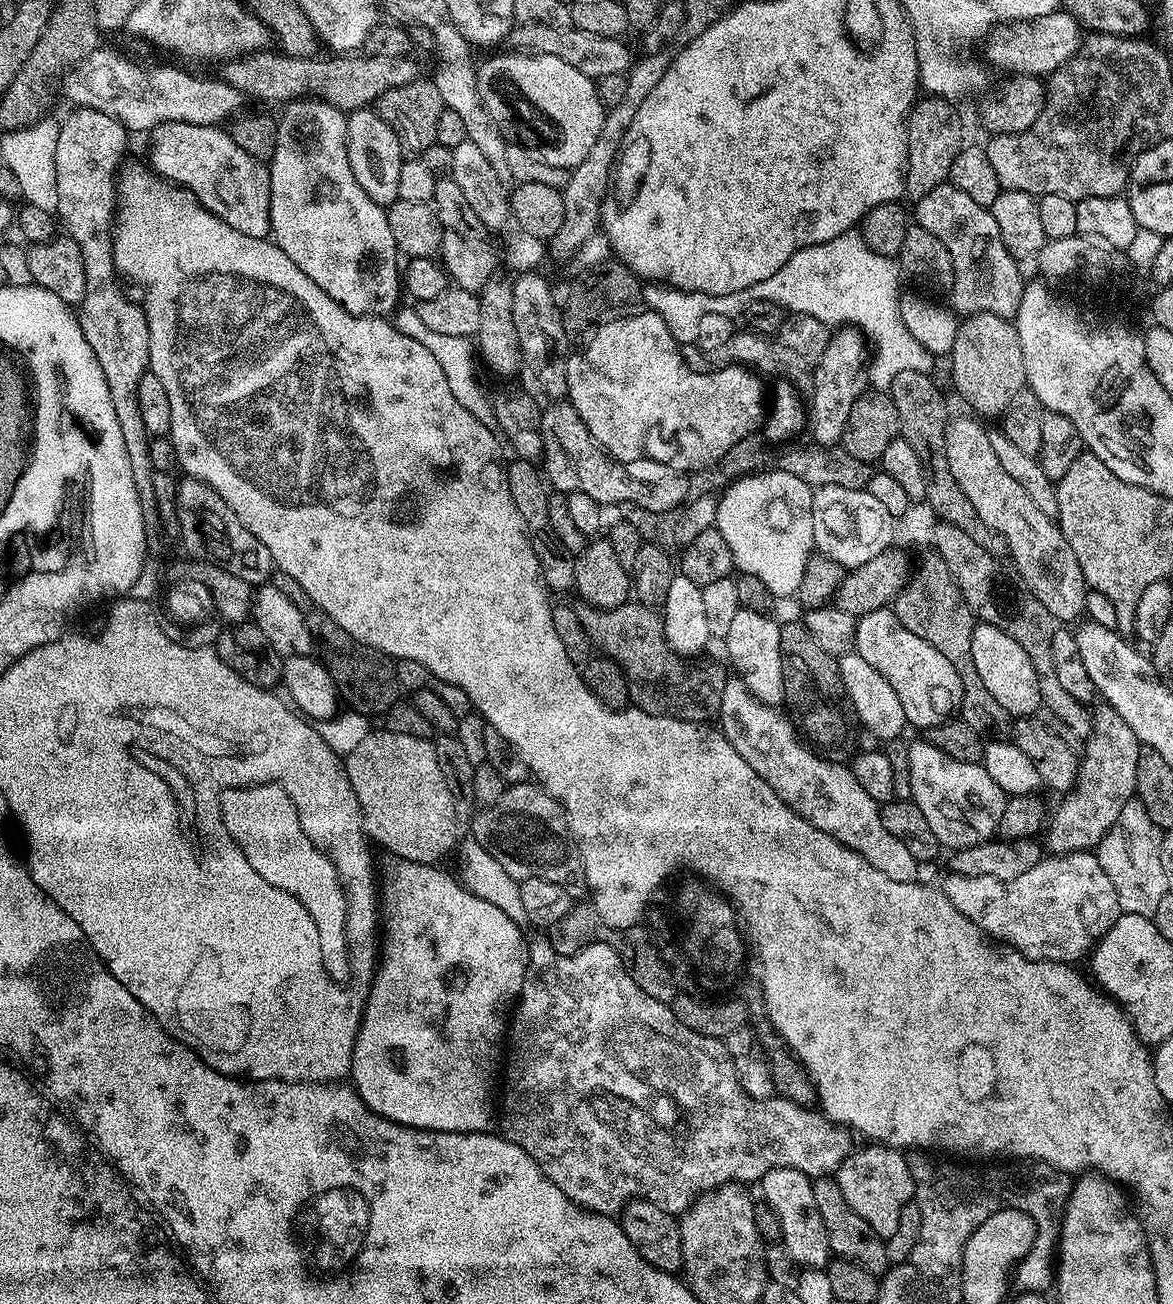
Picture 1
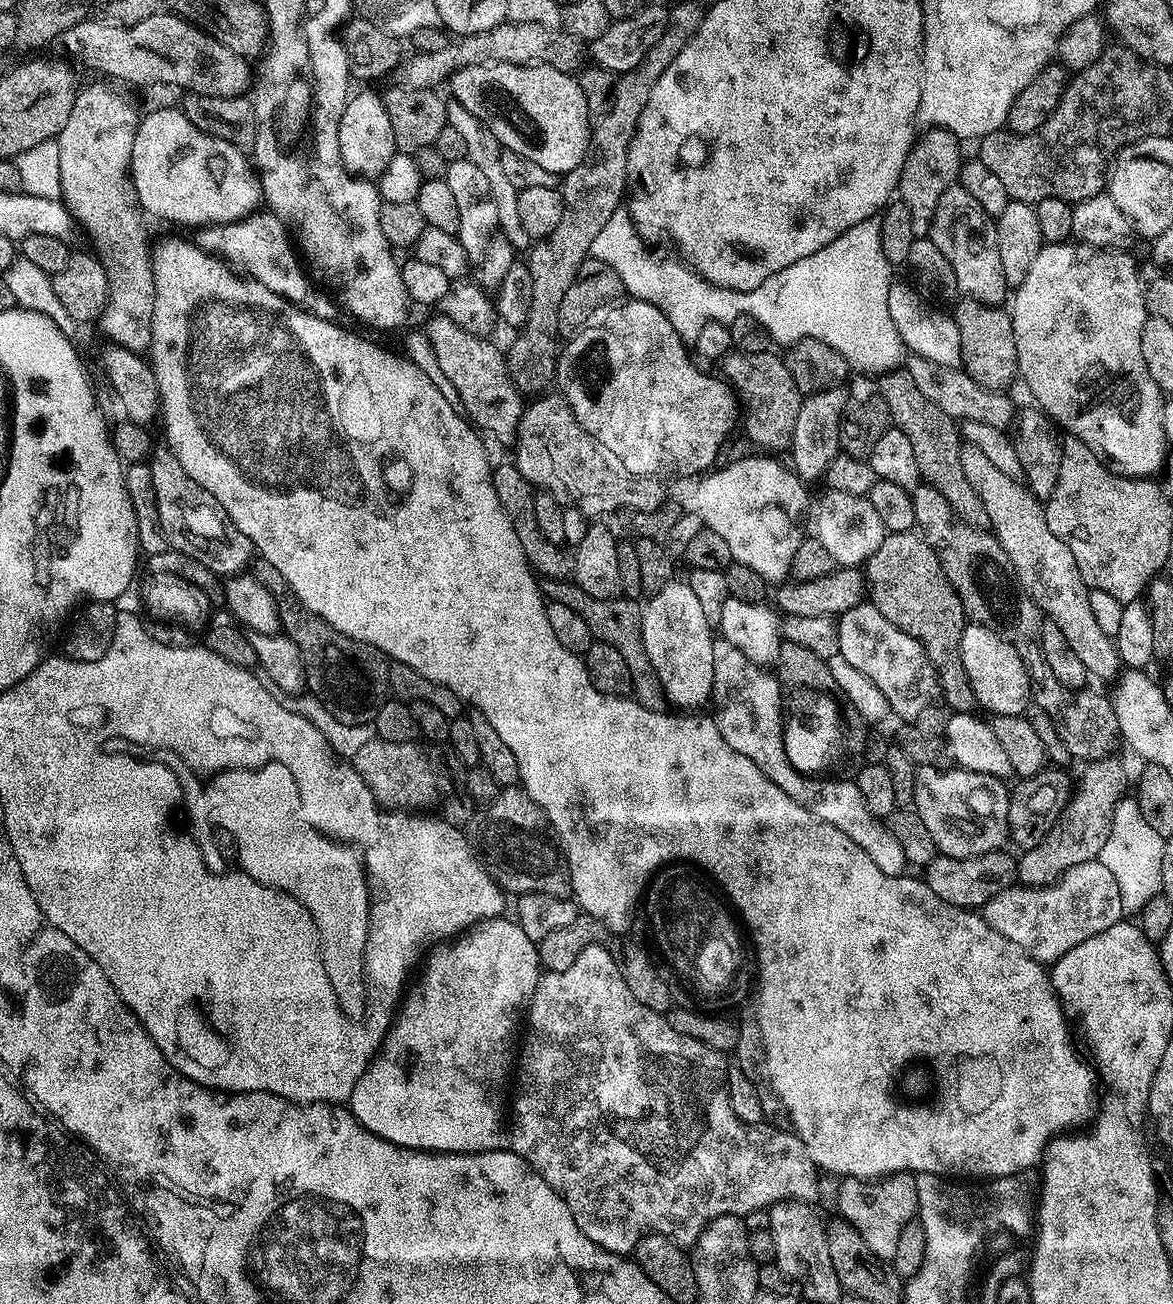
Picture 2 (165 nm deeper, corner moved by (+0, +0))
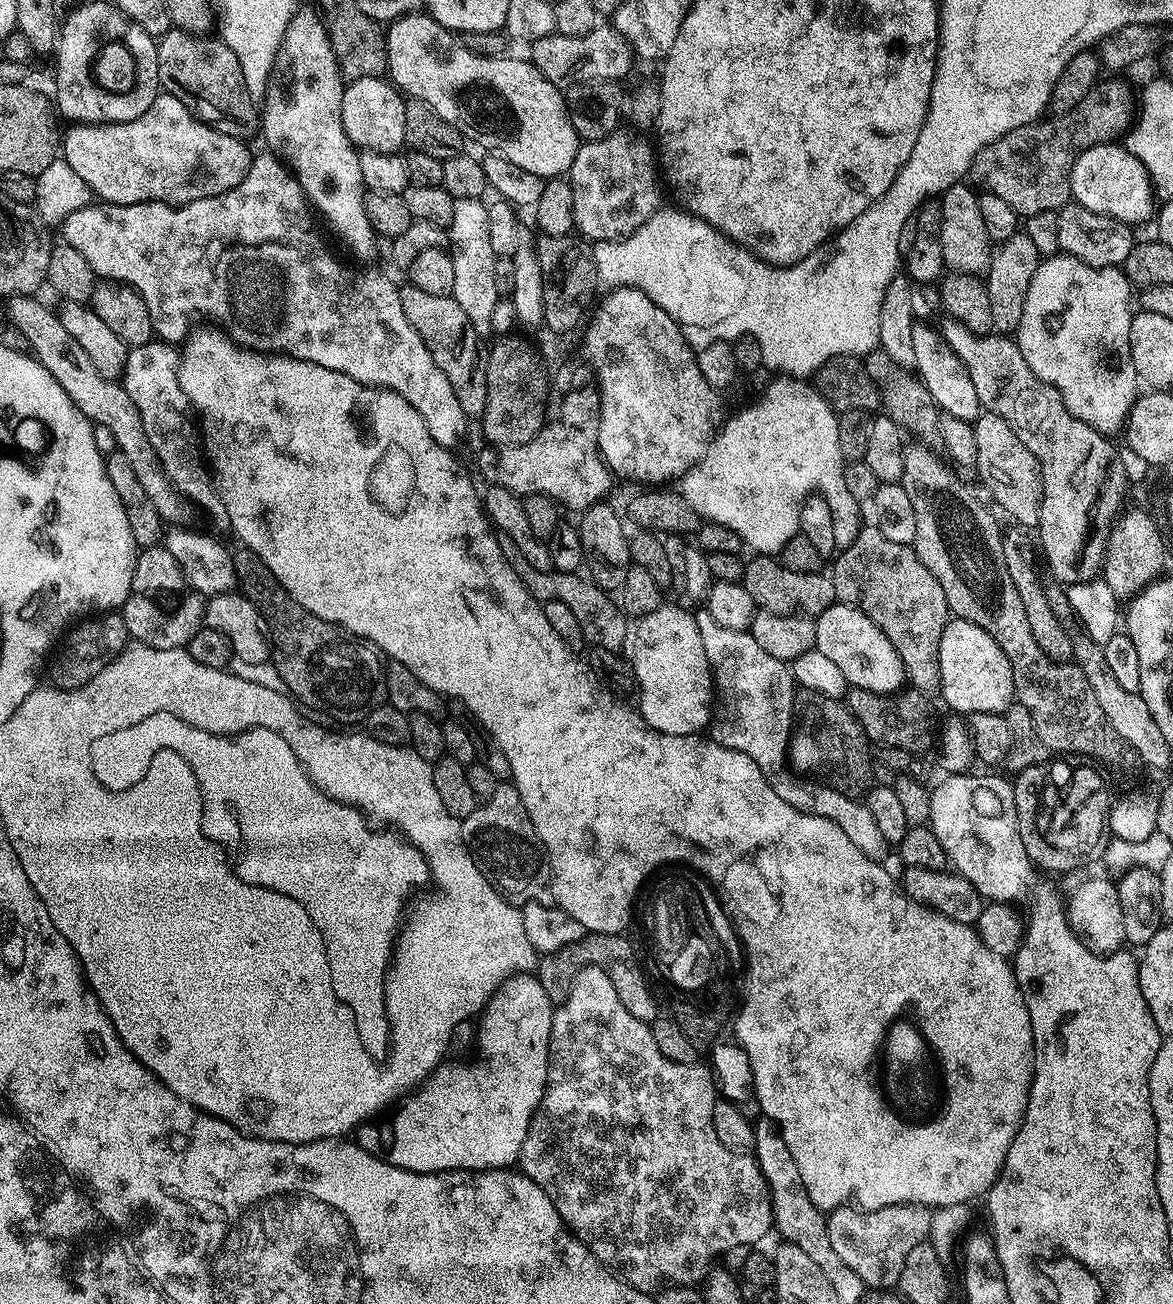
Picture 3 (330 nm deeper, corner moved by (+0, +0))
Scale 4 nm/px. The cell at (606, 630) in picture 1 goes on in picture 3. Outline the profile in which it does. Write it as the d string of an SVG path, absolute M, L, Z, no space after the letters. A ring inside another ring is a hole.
M499 534L502 554L508 559L508 565L518 574L518 578L526 586L526 590L538 601L557 600L570 606L574 618L578 618L578 626L582 626L582 634L589 645L605 648L611 652L620 652L629 643L630 623L629 617L615 599L612 600L607 591L593 584L591 579L575 572L558 572L537 570L526 562L526 554L514 546L510 534Z

